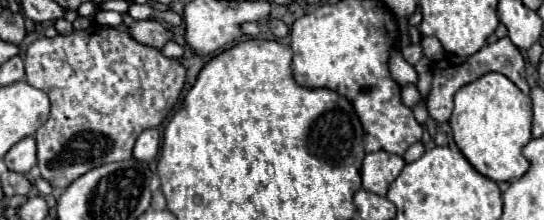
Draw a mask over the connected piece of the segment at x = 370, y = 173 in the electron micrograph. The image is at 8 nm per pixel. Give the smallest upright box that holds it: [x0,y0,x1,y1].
[361,150,405,196]

